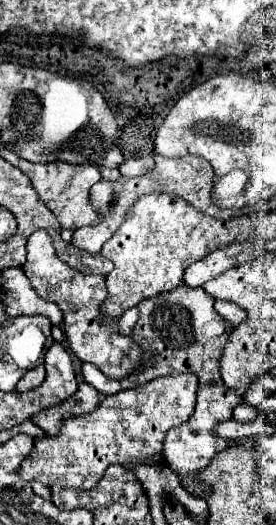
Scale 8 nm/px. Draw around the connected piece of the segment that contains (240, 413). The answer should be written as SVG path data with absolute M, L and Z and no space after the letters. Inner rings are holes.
M241 401L241 405L237 405L233 409L233 417L241 423L249 423L249 421L253 421L253 417L257 417L257 409L249 407L249 405L245 405L245 401Z

